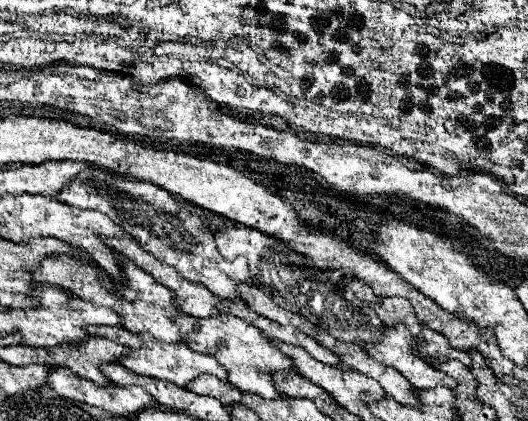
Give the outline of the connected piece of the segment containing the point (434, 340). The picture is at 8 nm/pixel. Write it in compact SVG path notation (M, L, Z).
M423 325L421 337L423 337L423 341L415 345L415 353L417 353L417 355L429 355L429 357L439 355L439 357L437 357L439 361L445 361L445 359L459 359L459 361L463 361L463 363L469 367L471 357L469 357L465 351L451 349L449 343L447 343L447 339L445 339L443 335L435 333L433 329L429 329L427 325Z

